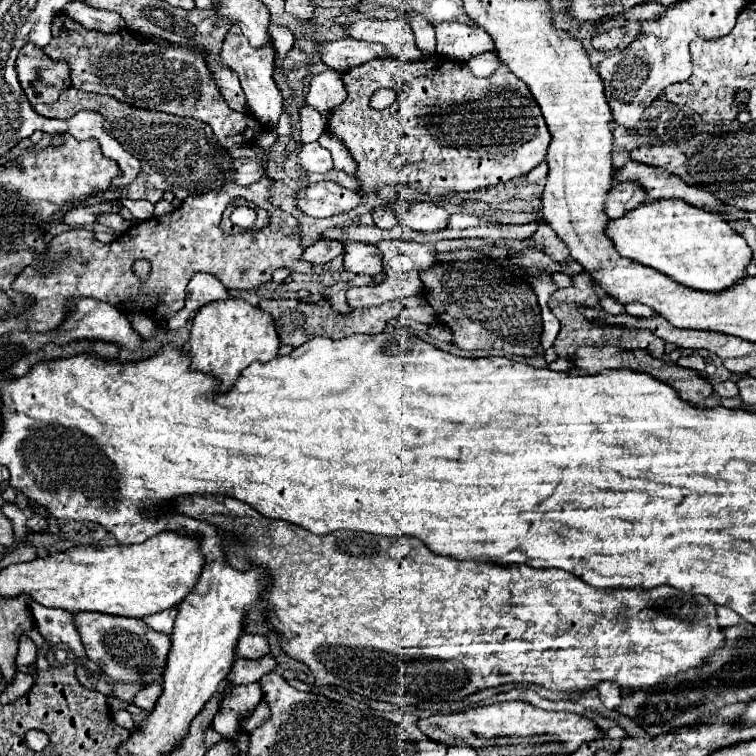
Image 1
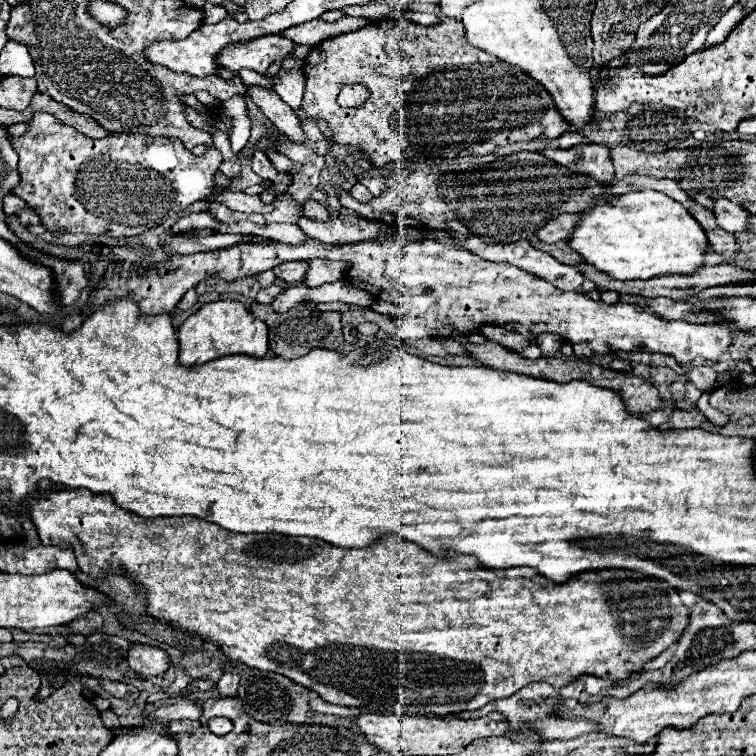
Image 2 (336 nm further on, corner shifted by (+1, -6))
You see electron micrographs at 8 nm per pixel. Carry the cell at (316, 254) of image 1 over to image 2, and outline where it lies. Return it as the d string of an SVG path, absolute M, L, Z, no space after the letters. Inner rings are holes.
M285 262L285 264L279 264L277 268L273 268L273 272L279 280L283 280L287 284L295 284L305 278L307 262Z

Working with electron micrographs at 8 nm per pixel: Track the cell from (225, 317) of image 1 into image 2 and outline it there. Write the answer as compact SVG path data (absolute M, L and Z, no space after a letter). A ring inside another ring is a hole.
M217 300L203 304L195 314L191 314L179 328L179 362L183 366L203 364L229 354L247 354L247 356L265 356L269 350L267 326L255 318L241 302L237 300Z

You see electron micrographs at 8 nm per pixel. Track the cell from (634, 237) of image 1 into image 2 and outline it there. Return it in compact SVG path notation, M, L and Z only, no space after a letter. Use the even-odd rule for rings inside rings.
M635 190L635 192L627 192L627 194L621 194L621 196L611 196L607 202L605 202L605 196L599 198L597 204L593 204L591 208L587 208L583 214L581 214L581 220L577 222L575 226L575 232L571 232L569 236L569 246L571 250L575 250L583 262L587 264L593 264L597 270L609 274L611 278L615 280L649 280L649 278L655 278L655 276L663 276L663 274L691 274L695 270L699 270L703 266L703 260L705 260L705 248L707 248L707 236L703 232L703 228L697 224L697 220L679 204L675 202L673 198L661 194L661 192L655 192L655 190Z

